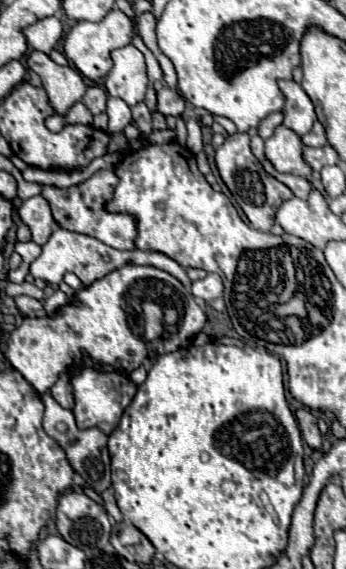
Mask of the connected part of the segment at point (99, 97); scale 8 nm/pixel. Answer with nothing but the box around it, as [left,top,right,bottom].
[82,85,108,115]

